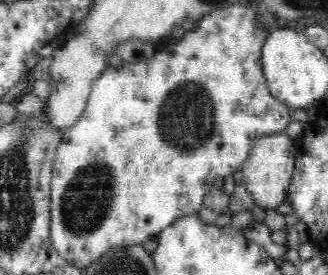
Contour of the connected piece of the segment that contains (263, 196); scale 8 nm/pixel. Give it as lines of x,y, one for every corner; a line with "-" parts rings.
286,132
271,134
256,140
241,167
246,188
256,206
268,210
277,209
286,203
288,188
291,186
295,170
296,148
297,141
290,139

